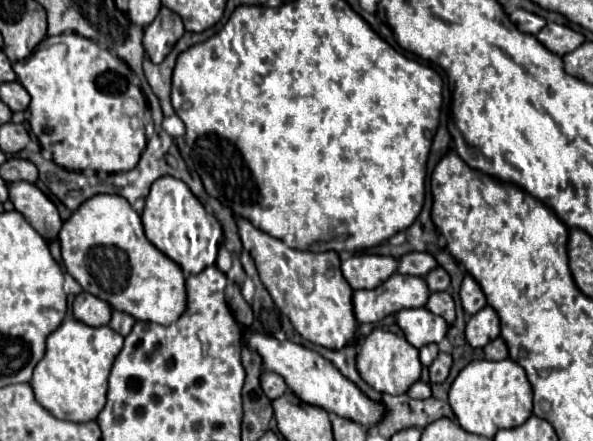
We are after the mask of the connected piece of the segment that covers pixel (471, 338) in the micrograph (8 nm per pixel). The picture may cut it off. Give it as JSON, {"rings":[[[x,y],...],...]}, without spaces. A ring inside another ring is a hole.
{"rings":[[[486,305],[466,323],[466,341],[472,347],[484,347],[500,335],[500,319],[496,311]]]}

